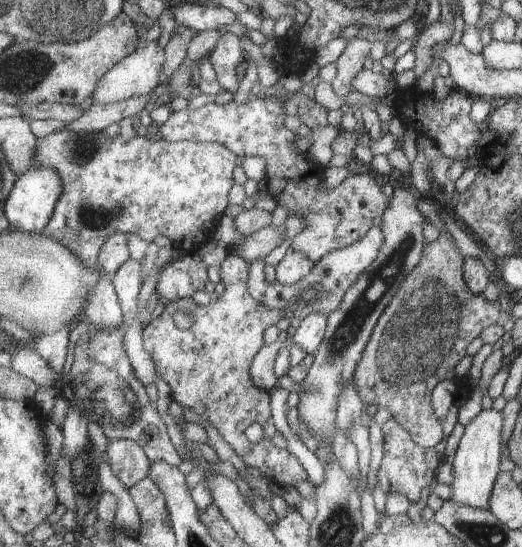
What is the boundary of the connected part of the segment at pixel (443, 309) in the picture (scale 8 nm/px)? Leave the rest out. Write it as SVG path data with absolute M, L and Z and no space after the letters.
M448 231L442 233L435 242L427 244L423 252L420 263L403 281L403 286L375 325L371 341L356 368L353 383L364 403L387 409L402 427L410 431L418 445L431 448L438 445L445 436L443 423L435 414L433 391L443 381L458 380L454 369L466 357L466 347L476 337L480 337L487 327L502 323L505 313L500 309L498 301L491 302L483 295L477 296L471 292L464 277L466 257L460 253Z

